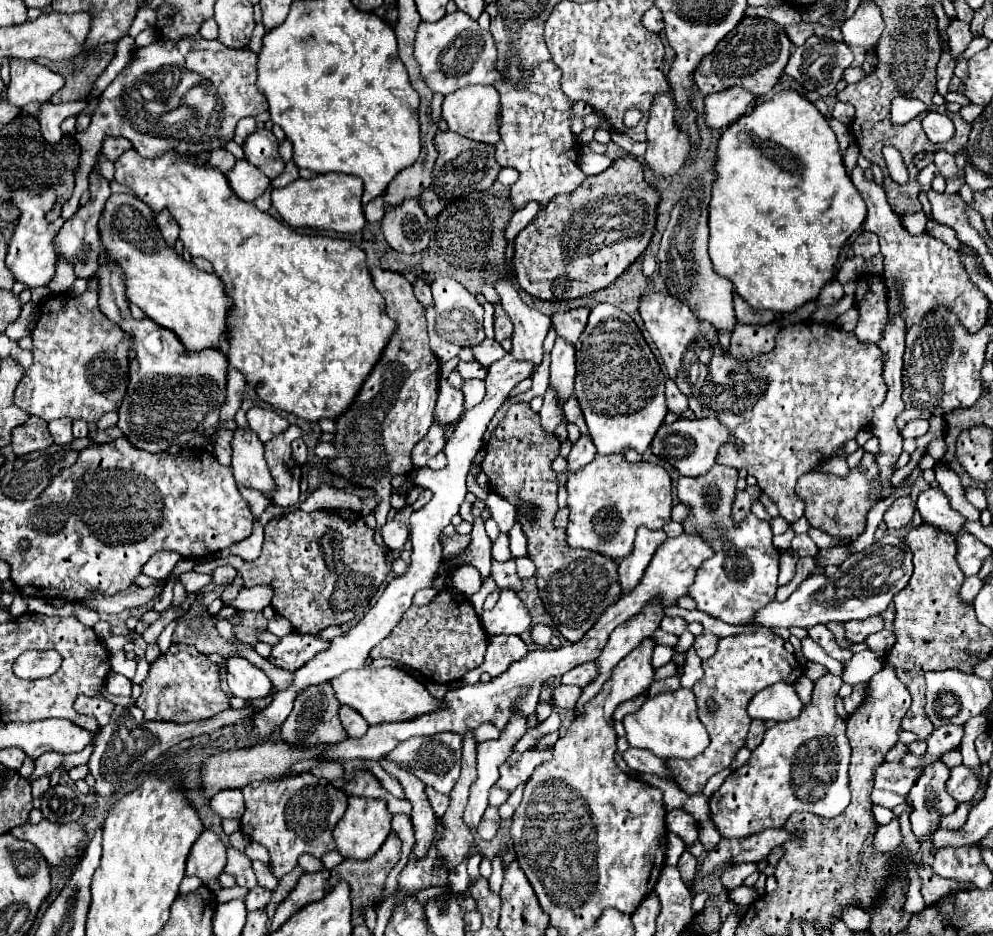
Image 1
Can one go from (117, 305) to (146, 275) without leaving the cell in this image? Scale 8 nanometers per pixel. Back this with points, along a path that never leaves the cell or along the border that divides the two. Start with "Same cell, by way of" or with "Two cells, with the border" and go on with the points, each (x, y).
Two cells, with the border (104, 253), (107, 258), (118, 264), (118, 267), (122, 270), (126, 297), (129, 303)

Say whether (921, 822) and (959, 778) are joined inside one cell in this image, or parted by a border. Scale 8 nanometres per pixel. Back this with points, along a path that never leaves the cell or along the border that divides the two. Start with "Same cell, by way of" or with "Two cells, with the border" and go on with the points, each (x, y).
Two cells, with the border (951, 769), (950, 778), (946, 783), (946, 791), (950, 795), (952, 795), (952, 797), (954, 797), (954, 799), (956, 799), (956, 801), (959, 804)

